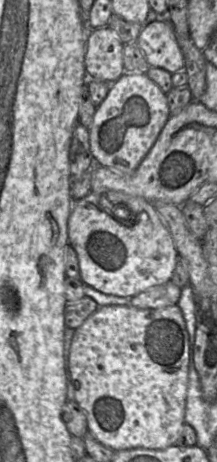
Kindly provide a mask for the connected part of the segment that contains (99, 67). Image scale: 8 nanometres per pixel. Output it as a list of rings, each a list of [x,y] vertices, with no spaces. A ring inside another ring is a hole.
[[[108,26],[88,30],[84,57],[88,80],[114,83],[125,72],[123,47],[118,34]]]

